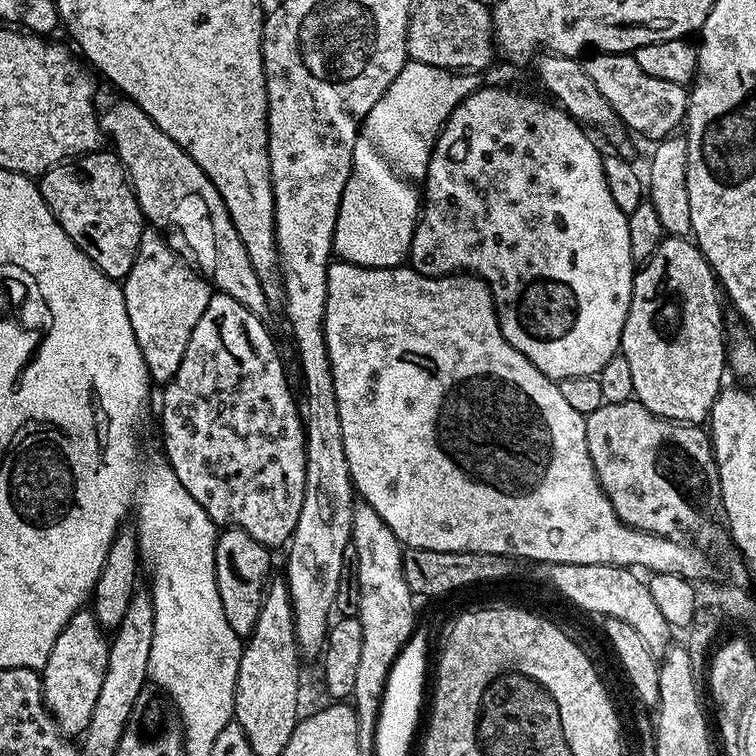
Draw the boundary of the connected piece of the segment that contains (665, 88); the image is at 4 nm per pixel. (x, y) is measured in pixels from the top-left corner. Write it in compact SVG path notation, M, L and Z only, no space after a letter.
M601 52L589 55L588 58L588 61L583 61L582 70L586 74L590 74L590 82L594 82L598 94L602 94L604 101L615 110L621 125L625 124L626 127L633 128L634 131L641 132L644 136L649 136L652 142L659 142L673 135L679 129L676 128L679 124L681 127L685 123L688 115L689 94L689 89L685 85L662 82L662 78L654 78L650 74L646 74L646 70L642 70L642 66L638 66L636 57L632 54Z

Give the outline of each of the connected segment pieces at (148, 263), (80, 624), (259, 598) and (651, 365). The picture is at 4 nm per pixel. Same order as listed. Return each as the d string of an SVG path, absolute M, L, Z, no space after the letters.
M145 227L138 254L134 258L134 266L130 274L124 277L122 287L126 314L130 314L130 326L134 330L134 338L138 338L138 346L142 350L142 358L148 367L149 377L163 386L178 374L178 366L182 366L182 358L186 354L186 346L190 342L190 334L194 334L194 326L198 326L198 318L206 314L206 306L214 295L211 283L191 263L183 264L176 256L168 253L168 244L159 236L155 227Z
M81 610L75 612L70 618L70 622L60 631L58 638L54 642L54 650L42 669L42 691L44 702L52 719L55 720L57 728L65 737L79 737L88 731L88 723L94 710L94 702L98 702L98 690L102 690L102 678L108 669L108 646L109 641L104 640L105 633L96 622L96 617L91 611Z
M225 527L216 537L216 585L222 598L226 622L230 622L230 630L234 630L238 637L251 636L258 622L270 583L268 571L272 568L272 560L268 556L271 556L269 549L241 528Z
M668 236L660 241L654 254L632 277L632 297L622 326L619 351L630 362L634 377L634 396L646 410L664 420L679 420L699 425L709 419L726 372L724 312L720 309L722 292L708 260L691 239Z

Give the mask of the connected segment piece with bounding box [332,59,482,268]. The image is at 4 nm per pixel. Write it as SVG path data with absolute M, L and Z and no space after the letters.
M409 59L404 69L390 82L390 86L374 102L370 114L366 114L352 155L352 173L342 194L338 218L334 226L332 251L345 264L357 264L363 268L398 268L409 259L412 251L412 235L416 233L416 221L422 211L421 184L428 175L428 163L436 139L440 137L445 122L455 108L477 88L481 87L477 73L472 70L453 70L423 64Z

